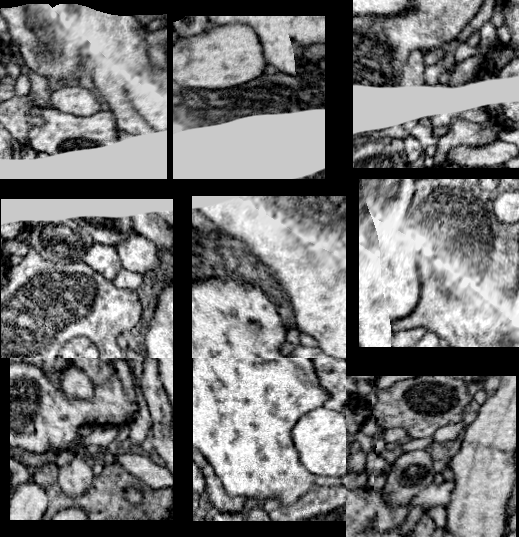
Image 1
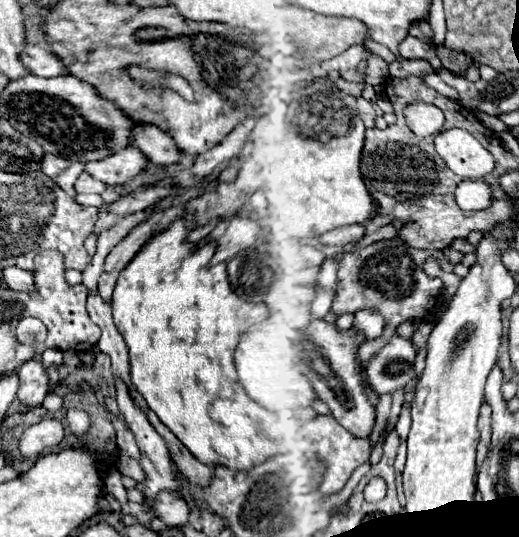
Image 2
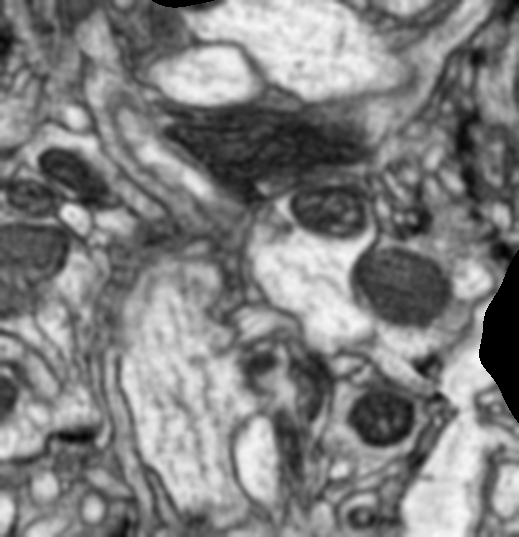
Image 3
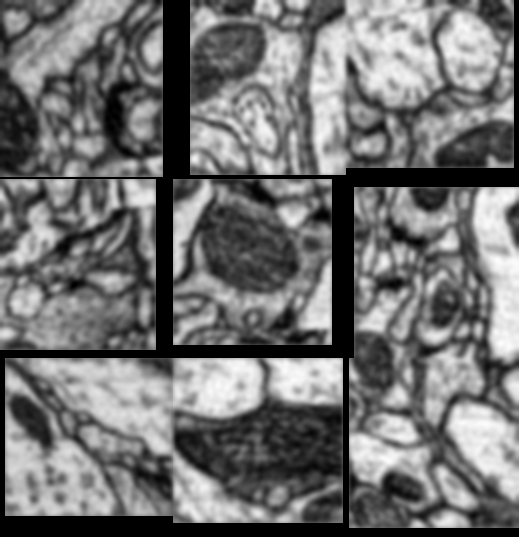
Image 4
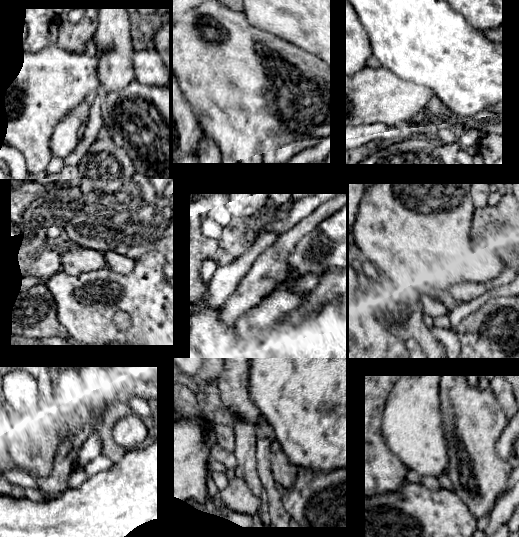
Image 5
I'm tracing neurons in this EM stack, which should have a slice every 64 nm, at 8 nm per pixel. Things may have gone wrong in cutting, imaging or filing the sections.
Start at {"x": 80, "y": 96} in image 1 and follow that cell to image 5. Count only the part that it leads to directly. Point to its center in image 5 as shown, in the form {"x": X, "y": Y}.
{"x": 147, "y": 67}

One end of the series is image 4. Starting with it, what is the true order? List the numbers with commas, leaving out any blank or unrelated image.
4, 1, 3, 2, 5

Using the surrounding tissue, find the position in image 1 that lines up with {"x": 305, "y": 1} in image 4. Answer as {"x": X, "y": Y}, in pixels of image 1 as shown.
{"x": 141, "y": 255}

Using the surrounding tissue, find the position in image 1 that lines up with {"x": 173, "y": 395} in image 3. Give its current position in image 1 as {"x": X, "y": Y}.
{"x": 231, "y": 392}

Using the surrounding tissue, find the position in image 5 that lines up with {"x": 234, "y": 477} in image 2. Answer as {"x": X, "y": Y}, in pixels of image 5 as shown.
{"x": 308, "y": 472}

